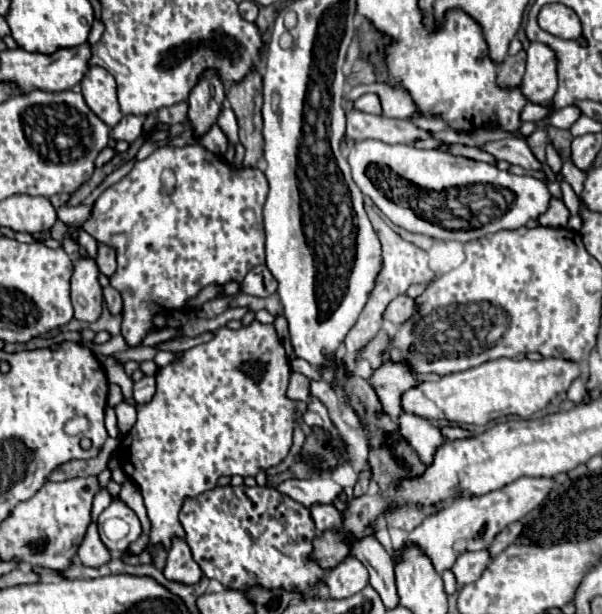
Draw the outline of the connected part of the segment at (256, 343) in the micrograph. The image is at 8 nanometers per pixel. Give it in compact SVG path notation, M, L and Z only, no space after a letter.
M257 320L239 330L219 328L211 342L179 354L179 362L157 370L157 392L153 400L151 404L137 406L137 424L121 440L117 450L125 474L131 476L143 492L145 508L151 518L151 544L169 548L173 536L183 538L183 528L177 518L183 498L195 498L195 494L215 488L221 476L257 476L259 468L271 468L285 460L297 420L307 408L303 402L285 396L289 376L287 354L275 328Z

